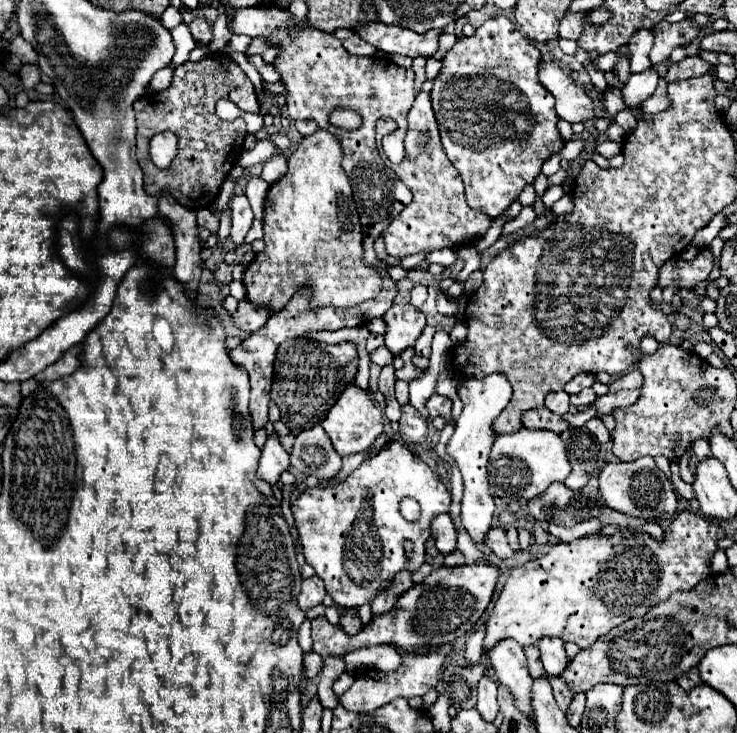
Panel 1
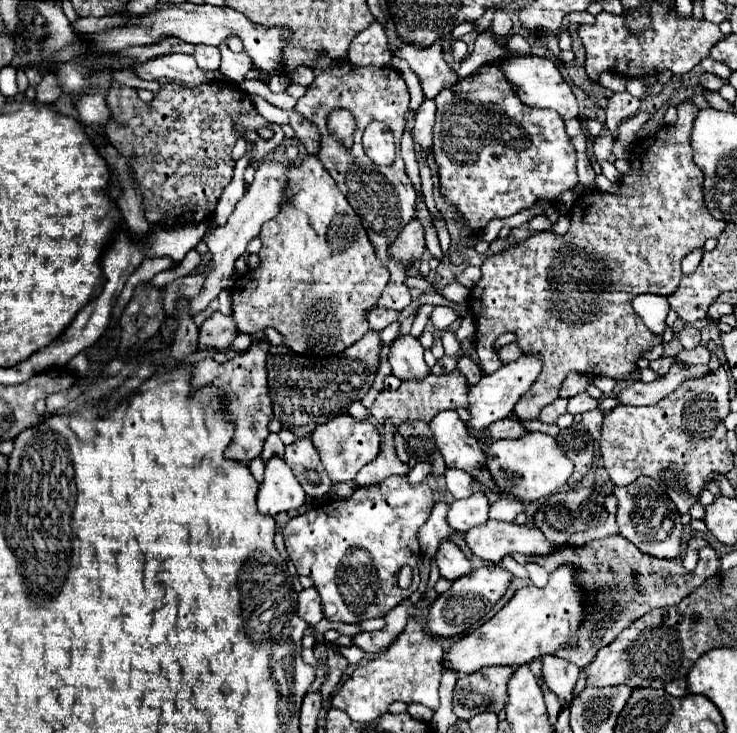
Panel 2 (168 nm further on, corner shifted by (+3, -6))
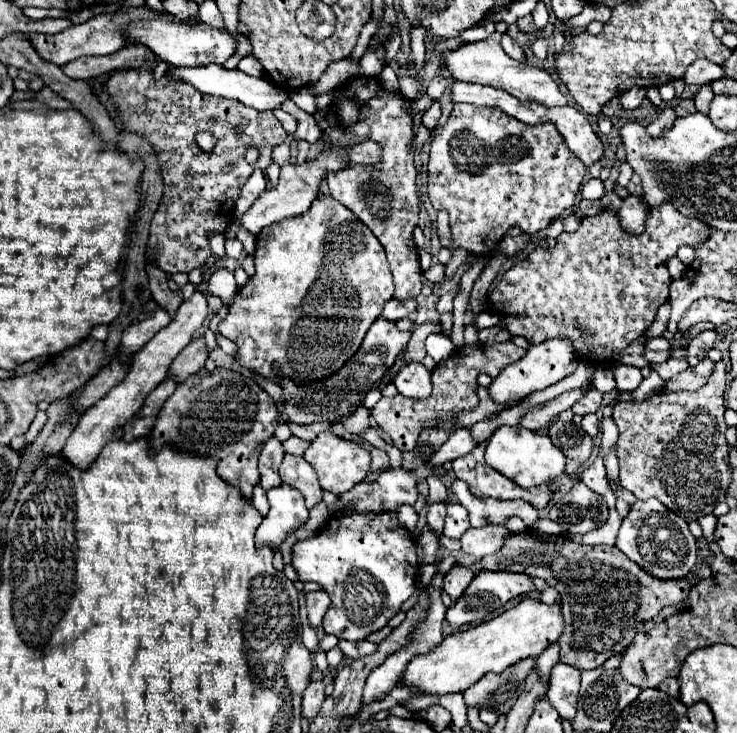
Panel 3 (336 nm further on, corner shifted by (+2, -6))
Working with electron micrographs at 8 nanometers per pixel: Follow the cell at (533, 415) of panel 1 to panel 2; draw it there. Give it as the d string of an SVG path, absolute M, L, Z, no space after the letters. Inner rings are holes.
M502 419L492 423L492 427L488 427L488 439L484 439L486 443L494 443L498 439L516 439L520 435L524 435L524 427L520 421L516 419Z

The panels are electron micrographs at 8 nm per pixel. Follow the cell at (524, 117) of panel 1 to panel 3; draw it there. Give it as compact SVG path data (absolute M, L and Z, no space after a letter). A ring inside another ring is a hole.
M455 103L447 123L435 131L429 151L429 201L449 213L453 243L475 255L489 255L511 225L537 233L555 217L575 211L575 197L587 173L553 123L527 125L497 107Z

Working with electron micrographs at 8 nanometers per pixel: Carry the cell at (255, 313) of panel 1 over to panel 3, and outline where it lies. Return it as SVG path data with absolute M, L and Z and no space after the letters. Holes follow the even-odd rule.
M199 337L199 339L193 339L177 357L175 361L171 363L171 369L169 369L169 375L177 377L179 383L185 381L189 375L201 371L205 367L205 359L207 359L209 351L207 351L207 345L205 345L205 339Z

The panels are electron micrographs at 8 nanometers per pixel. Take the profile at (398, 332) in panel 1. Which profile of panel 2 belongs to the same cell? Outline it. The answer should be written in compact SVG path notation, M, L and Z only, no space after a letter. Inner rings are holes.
M406 335L398 337L390 347L390 365L392 375L396 375L400 381L420 381L430 375L428 365L424 363L424 349L418 343L416 337Z

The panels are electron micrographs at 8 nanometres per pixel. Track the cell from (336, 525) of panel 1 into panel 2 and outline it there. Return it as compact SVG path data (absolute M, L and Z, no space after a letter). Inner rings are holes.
M392 475L386 481L370 487L360 487L354 495L346 501L328 501L322 507L312 507L304 515L296 515L284 527L282 537L288 549L288 555L298 571L298 575L306 575L314 581L316 591L322 597L324 617L328 621L342 621L342 623L362 623L366 619L384 617L396 603L410 597L420 583L418 577L418 559L420 547L416 533L424 525L434 505L434 493L426 483L412 487L406 475ZM410 565L414 571L414 581L408 589L398 587L398 571Z

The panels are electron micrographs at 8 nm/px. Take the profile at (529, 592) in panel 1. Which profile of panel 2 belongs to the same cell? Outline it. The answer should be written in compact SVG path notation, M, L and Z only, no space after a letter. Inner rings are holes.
M562 565L550 575L544 589L534 585L522 587L510 599L510 603L498 611L490 621L478 627L474 633L454 641L444 653L444 669L462 675L472 675L490 665L524 665L544 655L554 655L556 649L576 645L576 631L584 617L582 591L576 583L576 571L570 565Z

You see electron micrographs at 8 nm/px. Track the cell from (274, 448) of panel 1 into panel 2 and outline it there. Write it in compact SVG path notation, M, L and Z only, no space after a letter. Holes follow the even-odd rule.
M280 457L266 463L264 483L258 491L258 509L262 515L276 517L278 513L296 511L306 503L306 493L292 475L290 467Z

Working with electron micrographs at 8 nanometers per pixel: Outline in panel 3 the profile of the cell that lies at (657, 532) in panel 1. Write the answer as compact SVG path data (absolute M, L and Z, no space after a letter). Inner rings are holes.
M487 525L481 529L471 527L461 535L461 549L479 561L485 555L497 553L509 535L511 531L505 525Z

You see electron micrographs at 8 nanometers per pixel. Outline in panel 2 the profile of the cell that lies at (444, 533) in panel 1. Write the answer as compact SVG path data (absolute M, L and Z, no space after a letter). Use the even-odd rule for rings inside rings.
M450 541L440 543L438 553L436 553L436 563L440 567L440 575L448 581L456 581L472 571L470 561L464 557L464 553Z

